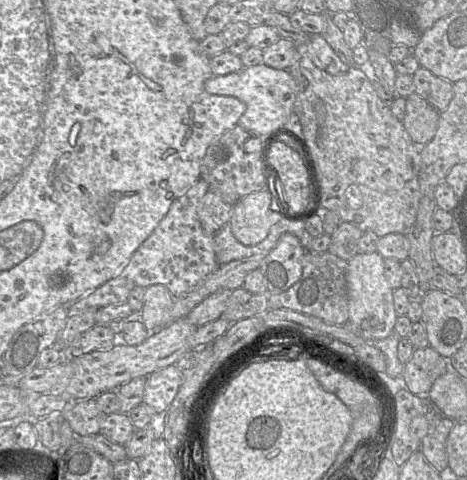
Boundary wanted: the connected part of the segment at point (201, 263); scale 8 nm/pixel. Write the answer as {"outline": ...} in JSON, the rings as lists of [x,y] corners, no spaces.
{"outline":[[[202,178],[189,187],[173,202],[165,217],[134,252],[120,274],[67,305],[69,315],[87,308],[126,303],[129,293],[137,286],[147,288],[153,284],[164,285],[173,297],[180,297],[214,272],[219,266],[214,251],[214,235],[205,233],[197,214],[198,204],[208,191],[209,186]]]}

